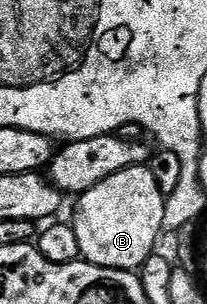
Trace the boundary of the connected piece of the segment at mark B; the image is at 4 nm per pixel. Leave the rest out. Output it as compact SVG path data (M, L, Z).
M149 166L129 167L112 177L108 181L100 181L92 189L77 196L78 208L74 211L72 226L76 233L76 241L80 241L80 256L85 262L101 267L111 267L121 271L137 272L148 261L148 257L155 254L158 238L164 235L164 209L167 196L160 193L160 185L156 185L156 177L152 177Z

